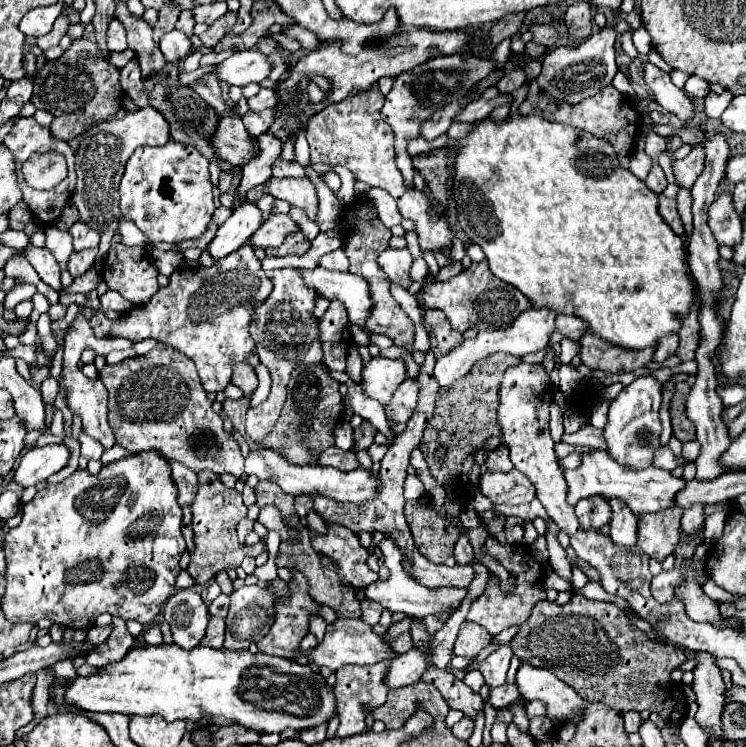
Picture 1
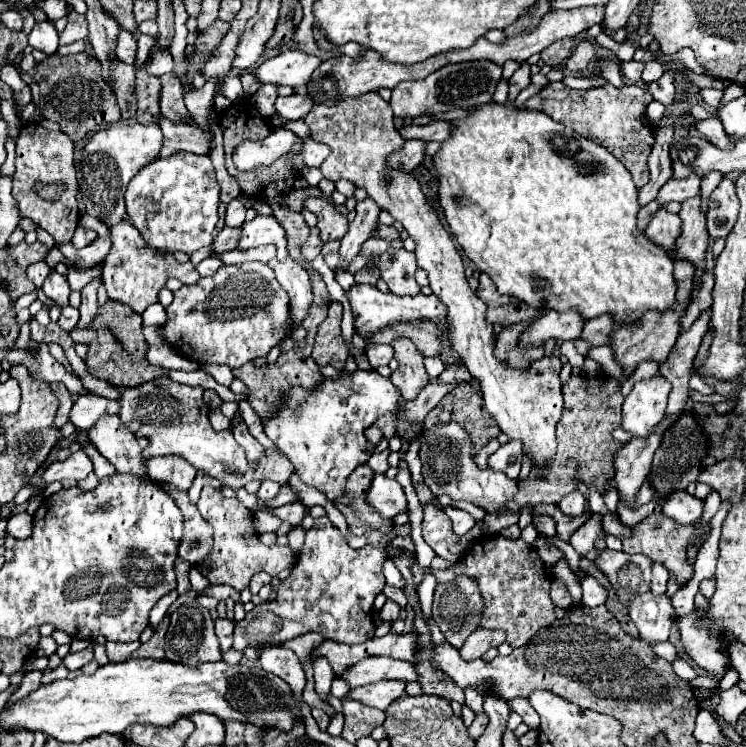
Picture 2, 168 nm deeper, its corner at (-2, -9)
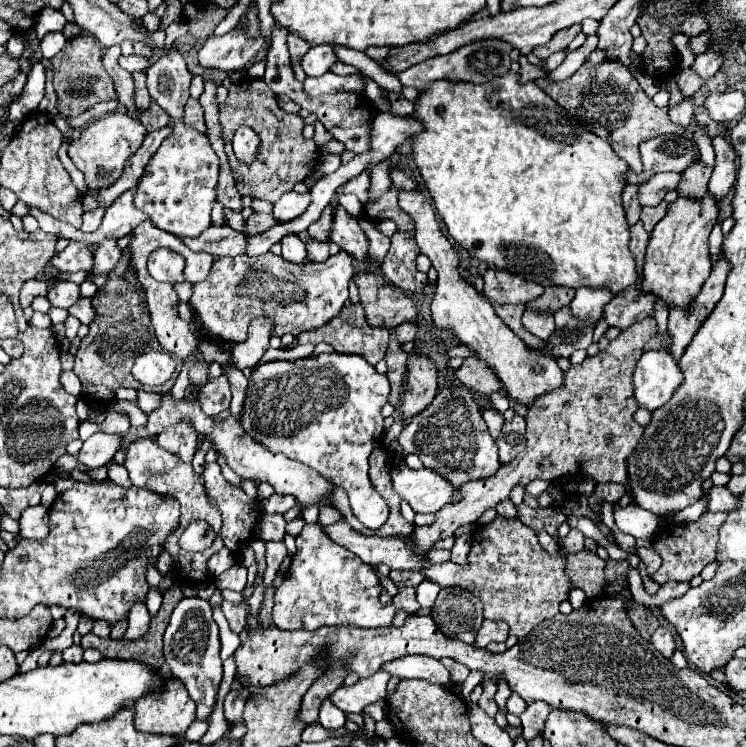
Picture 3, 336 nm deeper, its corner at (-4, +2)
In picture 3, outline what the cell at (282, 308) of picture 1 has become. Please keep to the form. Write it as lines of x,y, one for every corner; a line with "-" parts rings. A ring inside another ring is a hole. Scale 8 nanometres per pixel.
289,234
281,240
281,246
283,246
283,258
293,262
293,264
303,264
305,260
305,238
303,236
297,236
297,234

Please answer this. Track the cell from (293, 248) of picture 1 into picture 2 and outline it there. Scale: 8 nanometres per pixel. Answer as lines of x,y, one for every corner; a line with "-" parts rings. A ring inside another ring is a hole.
313,227
311,233
309,233
309,239
301,245
301,255
303,255
307,261
313,261
313,259
321,253
321,247
323,247
323,241
319,239
317,227

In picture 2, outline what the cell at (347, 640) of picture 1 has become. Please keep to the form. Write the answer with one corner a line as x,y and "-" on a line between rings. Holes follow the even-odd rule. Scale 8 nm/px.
371,655
361,659
359,663
347,667
341,673
341,679
353,689
359,685
375,683
381,679
405,679
405,681
417,681
415,667
409,661
393,659
387,655

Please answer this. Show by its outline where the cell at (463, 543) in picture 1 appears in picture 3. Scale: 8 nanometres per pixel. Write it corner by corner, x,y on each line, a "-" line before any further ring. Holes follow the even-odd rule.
443,588
435,600
431,618
439,630
465,644
475,644
475,634
483,622
483,604
471,596
471,592
459,592
459,588

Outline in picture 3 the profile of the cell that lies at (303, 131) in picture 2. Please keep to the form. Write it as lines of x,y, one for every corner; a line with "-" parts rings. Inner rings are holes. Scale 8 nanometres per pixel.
316,121
314,123
315,133
313,136
313,140
317,143
318,147
324,146
326,143
328,143
332,136
327,132
327,129
321,124
321,122

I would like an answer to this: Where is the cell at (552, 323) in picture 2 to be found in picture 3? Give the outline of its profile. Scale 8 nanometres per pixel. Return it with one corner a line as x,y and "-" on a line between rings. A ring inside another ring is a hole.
579,288
575,294
575,300
571,302
573,316
599,320
603,316
603,308
615,298
615,294
609,288

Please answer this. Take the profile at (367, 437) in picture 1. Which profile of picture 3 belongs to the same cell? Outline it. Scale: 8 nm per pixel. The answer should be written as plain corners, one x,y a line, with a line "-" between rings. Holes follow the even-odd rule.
391,330
391,340
389,340
389,348
387,348
387,378
391,382
391,394
389,394
389,402
393,406
399,404
401,398
401,388
403,388
403,376
405,376
405,364
407,364
407,352
403,352
403,344
397,340
395,330

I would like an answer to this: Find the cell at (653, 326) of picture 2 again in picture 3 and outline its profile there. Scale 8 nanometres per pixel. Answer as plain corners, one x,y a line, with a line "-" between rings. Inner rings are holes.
705,194
701,200
679,196
675,202
669,204
665,218
655,226
655,230
649,236
647,264
643,268
643,288
647,288
647,292
653,292
665,304
683,304
683,308
687,308
687,300
699,294
699,288
703,286
703,282
711,272
709,234
717,222
717,214
719,214
719,204
711,194

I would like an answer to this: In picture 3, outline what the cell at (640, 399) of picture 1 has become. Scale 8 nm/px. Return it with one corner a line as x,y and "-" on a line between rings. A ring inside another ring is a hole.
667,348
647,350
637,362
635,374
635,398
639,406
647,410
661,408
675,394
675,388
683,384
683,372
679,364
673,360

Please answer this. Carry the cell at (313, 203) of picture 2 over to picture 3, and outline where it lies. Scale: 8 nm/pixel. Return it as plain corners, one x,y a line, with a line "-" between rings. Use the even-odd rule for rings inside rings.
337,206
335,222
331,228
331,242
335,242
341,250
351,254
359,262
365,262
369,256
369,240
361,230
359,220
349,216
341,206

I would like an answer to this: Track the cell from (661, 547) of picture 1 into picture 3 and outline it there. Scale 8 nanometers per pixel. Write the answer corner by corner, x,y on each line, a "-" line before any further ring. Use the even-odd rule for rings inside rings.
707,512
703,514
697,522
687,524
687,526
665,526
653,540
653,550
661,554
663,564
661,568
651,576
651,580
655,580
657,584
665,584
665,582
689,582
693,576
701,574
701,570
715,562
715,554
717,554
717,540
719,540
719,526
725,522
727,514
725,512

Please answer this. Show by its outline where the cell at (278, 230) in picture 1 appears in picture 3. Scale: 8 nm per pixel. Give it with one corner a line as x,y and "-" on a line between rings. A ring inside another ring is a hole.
209,226
207,230
201,232
197,238
183,238
183,242
195,250
195,252
209,252
217,258
223,256
237,256
243,254
245,248
245,236
235,232
229,226

